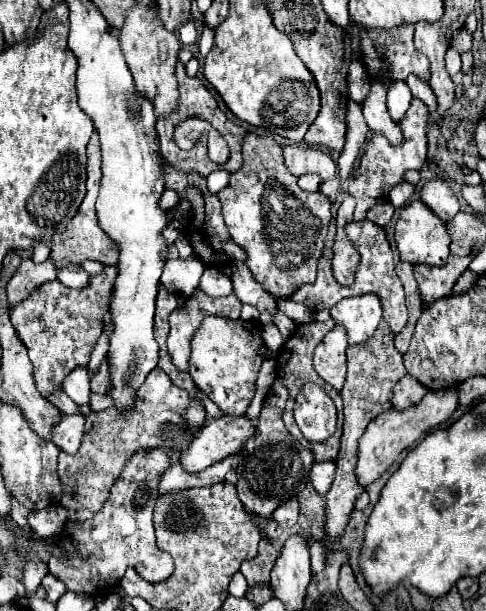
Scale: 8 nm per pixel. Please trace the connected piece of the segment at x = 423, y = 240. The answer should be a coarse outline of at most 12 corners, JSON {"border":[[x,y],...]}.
{"border":[[421,200],[401,210],[401,260],[441,266],[451,244],[445,224]]}

